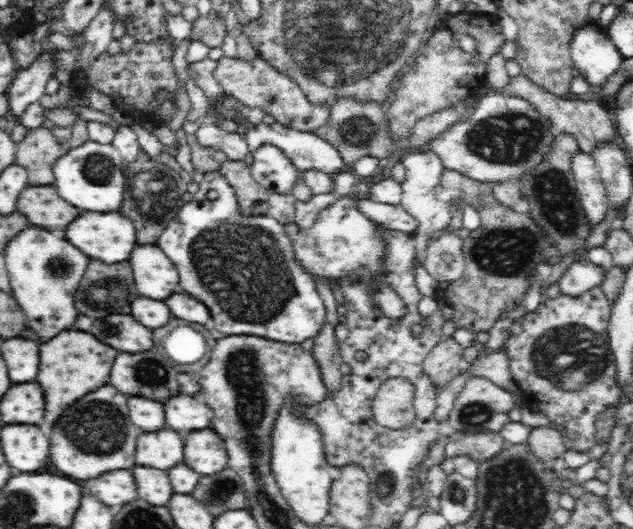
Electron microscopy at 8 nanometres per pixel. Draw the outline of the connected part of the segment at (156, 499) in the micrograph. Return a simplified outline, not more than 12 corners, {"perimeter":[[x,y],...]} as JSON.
{"perimeter":[[132,468],[138,496],[152,506],[170,504],[167,471]]}

